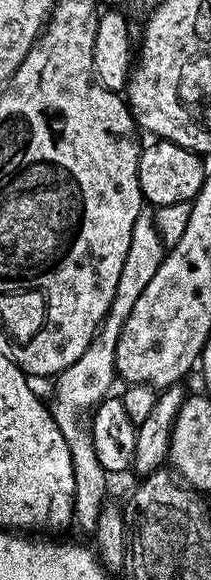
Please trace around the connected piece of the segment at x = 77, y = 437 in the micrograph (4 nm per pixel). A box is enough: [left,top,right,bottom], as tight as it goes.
[49,209,164,533]

